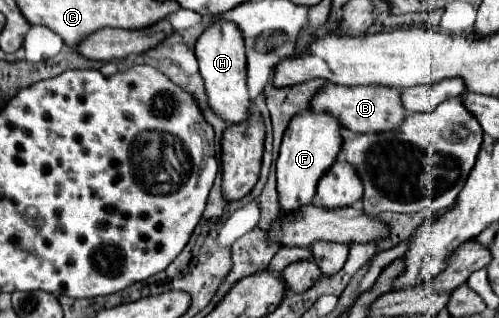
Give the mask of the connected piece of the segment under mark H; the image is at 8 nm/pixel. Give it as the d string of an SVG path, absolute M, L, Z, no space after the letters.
M226 17L216 19L206 27L206 31L196 41L196 57L200 65L200 75L206 85L208 105L218 113L226 123L240 123L248 117L250 97L246 89L246 47L244 35L234 21Z

